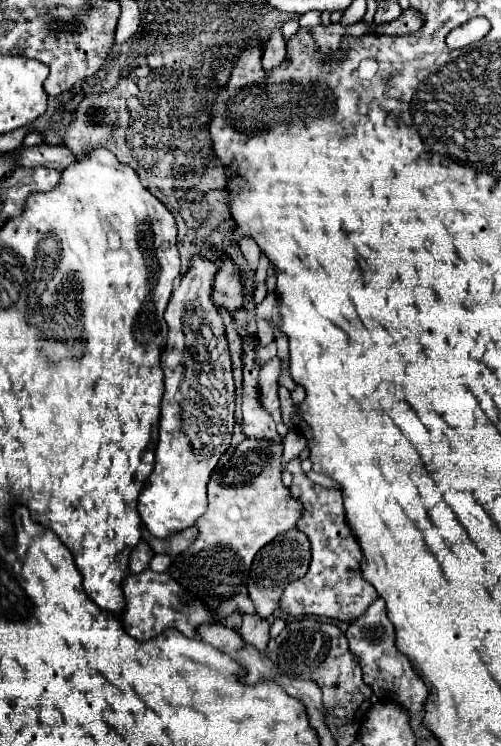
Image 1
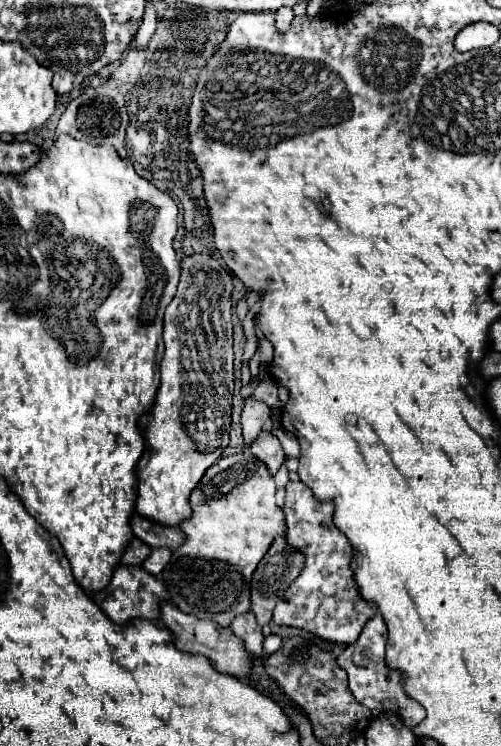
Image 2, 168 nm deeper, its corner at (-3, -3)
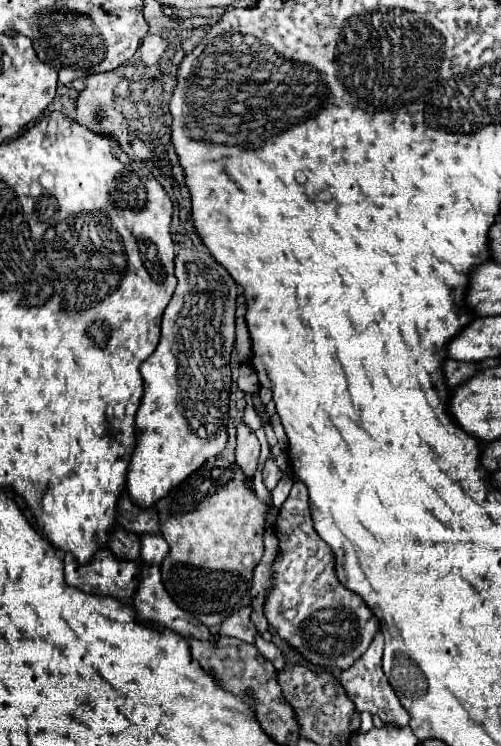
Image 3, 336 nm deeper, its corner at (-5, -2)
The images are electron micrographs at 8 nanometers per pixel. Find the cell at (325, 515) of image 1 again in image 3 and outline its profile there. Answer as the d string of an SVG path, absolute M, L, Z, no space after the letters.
M295 482L291 488L291 494L283 502L275 526L277 538L279 538L279 558L273 564L275 572L275 588L267 594L265 604L265 616L269 624L279 632L283 640L287 640L295 650L299 650L309 662L323 666L323 668L349 668L371 644L375 632L379 630L379 622L375 614L367 608L367 604L357 596L355 592L347 590L335 574L335 554L331 548L325 546L325 542L319 538L319 534L313 528L311 512L309 512L309 492L303 482Z

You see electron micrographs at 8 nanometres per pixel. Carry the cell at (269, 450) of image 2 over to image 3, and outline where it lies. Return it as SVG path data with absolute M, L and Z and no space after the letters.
M269 456L269 458L267 458L267 462L263 464L263 482L265 482L267 490L273 490L273 488L277 486L277 482L279 482L279 480L281 480L281 470L279 470L279 466L277 466L275 458L273 458L273 456Z

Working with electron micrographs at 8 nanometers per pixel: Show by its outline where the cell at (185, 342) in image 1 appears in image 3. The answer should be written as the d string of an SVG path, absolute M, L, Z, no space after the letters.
M195 248L181 250L175 256L175 276L179 284L163 314L161 342L157 350L141 364L145 394L135 418L137 446L127 472L127 492L131 500L137 506L147 508L153 508L163 494L169 494L169 490L179 486L179 482L189 478L209 458L217 456L227 444L231 390L229 358L235 342L235 298L239 294L239 286L211 254Z

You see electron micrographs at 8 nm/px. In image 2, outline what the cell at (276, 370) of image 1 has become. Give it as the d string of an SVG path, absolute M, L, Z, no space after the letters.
M247 399L245 407L241 411L241 429L243 429L243 449L249 449L251 443L259 437L263 431L263 425L267 425L269 415L275 409L267 407L265 403L259 403L255 399Z

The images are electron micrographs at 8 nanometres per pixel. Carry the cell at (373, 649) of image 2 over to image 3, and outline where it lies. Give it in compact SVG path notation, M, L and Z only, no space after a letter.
M377 632L371 646L367 648L367 652L347 670L341 672L341 686L345 688L347 696L353 700L355 710L357 712L371 712L377 714L385 724L395 724L395 726L407 726L409 724L409 714L407 710L403 710L395 690L391 688L391 684L387 682L383 670L381 670L381 656L383 656L383 634Z

